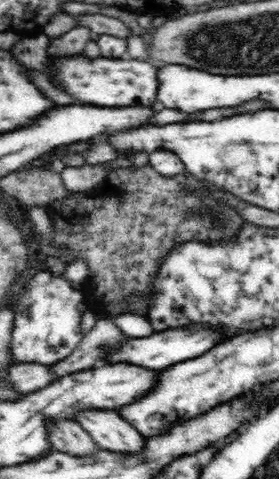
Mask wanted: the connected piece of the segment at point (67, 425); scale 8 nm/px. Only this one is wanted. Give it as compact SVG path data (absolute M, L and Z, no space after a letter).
M55 419L48 424L48 445L71 456L89 456L99 448L93 437L73 419Z

